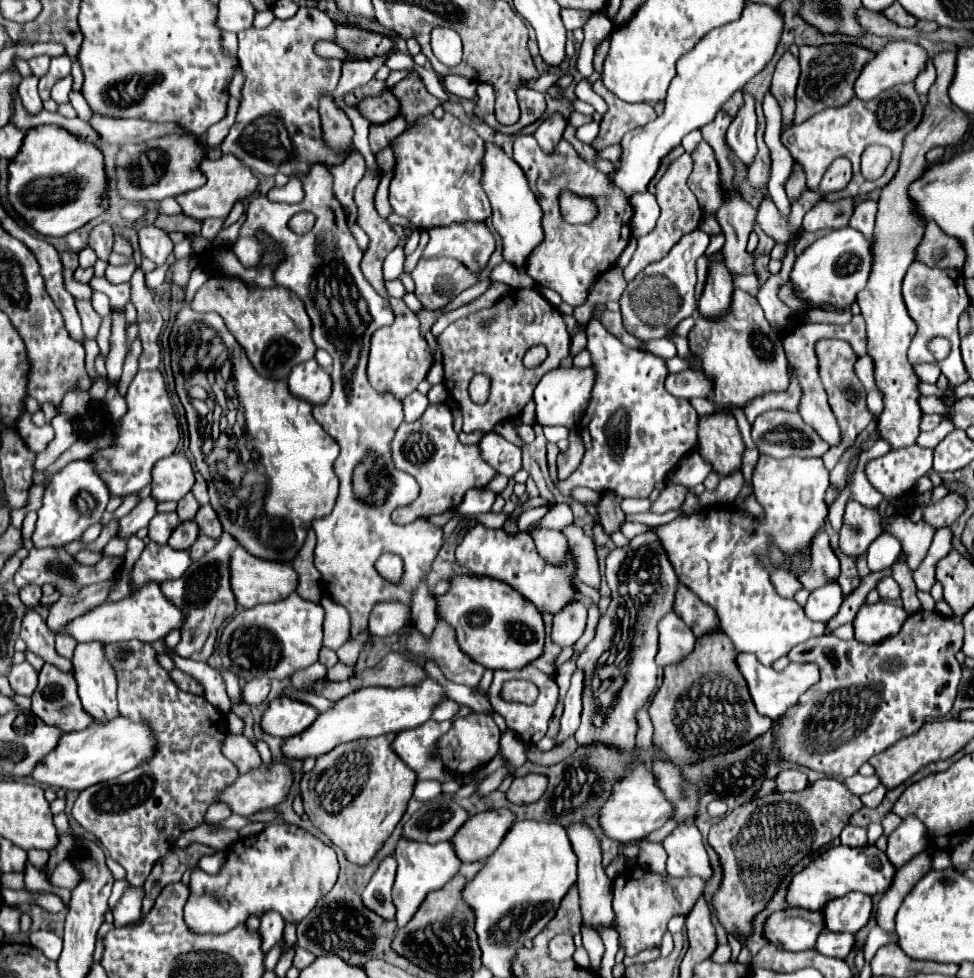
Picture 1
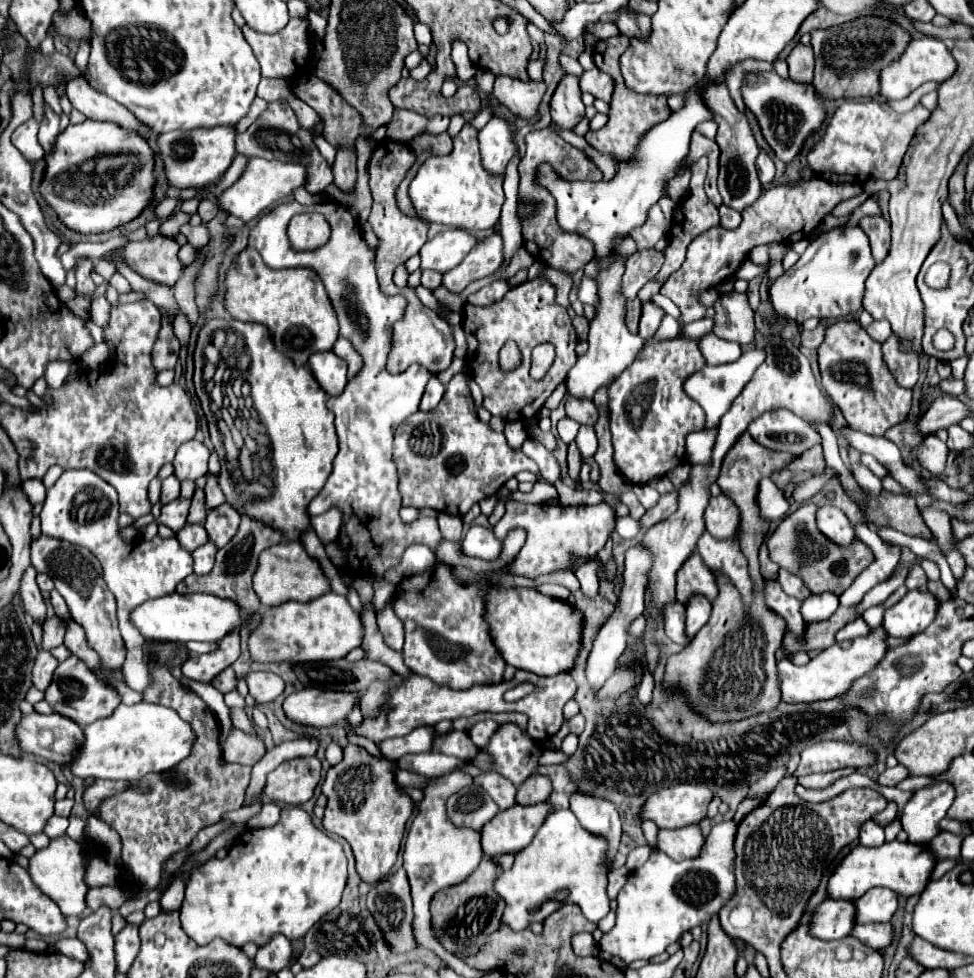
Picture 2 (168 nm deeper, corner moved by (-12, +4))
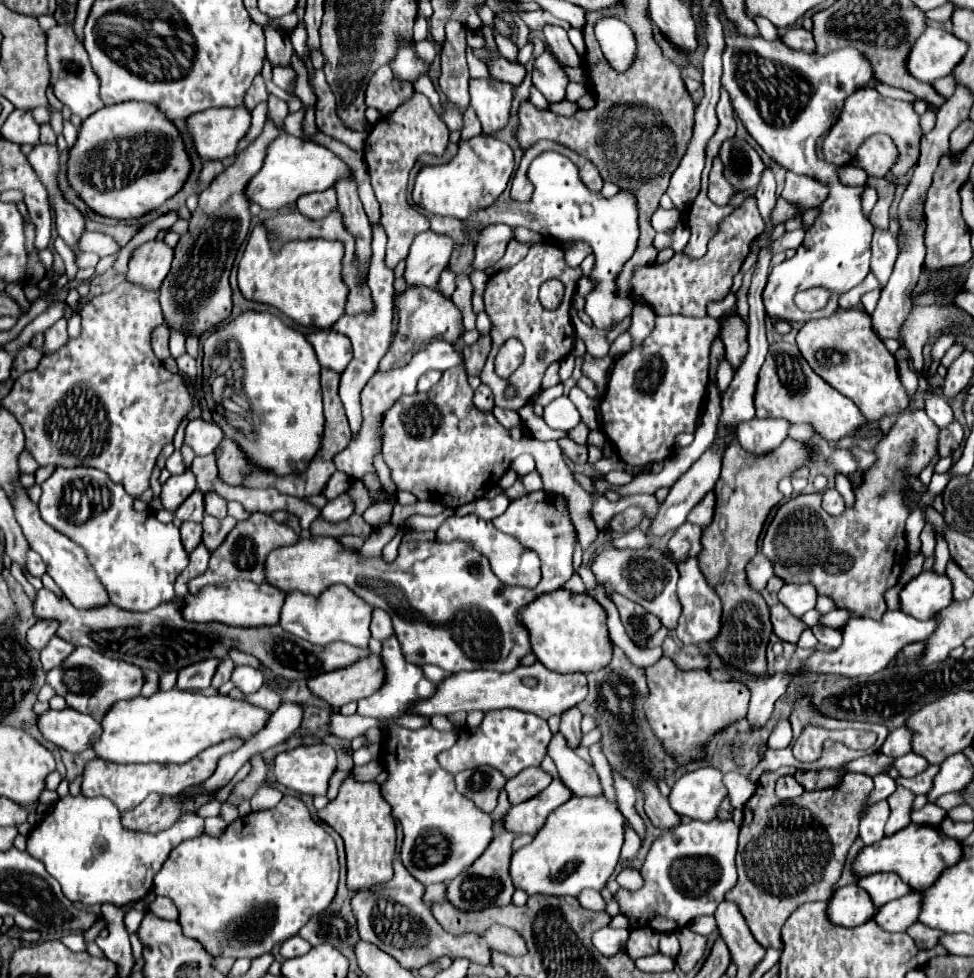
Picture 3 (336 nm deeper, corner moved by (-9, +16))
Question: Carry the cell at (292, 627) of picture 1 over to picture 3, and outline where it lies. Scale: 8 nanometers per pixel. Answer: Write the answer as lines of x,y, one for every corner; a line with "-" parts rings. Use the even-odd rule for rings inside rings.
334,584
320,596
290,592
282,606
280,626
292,632
298,638
308,640
310,644
330,644
336,640
348,642
356,648
368,648
370,640
370,622
372,622
372,606
366,604
360,596
356,596
348,586

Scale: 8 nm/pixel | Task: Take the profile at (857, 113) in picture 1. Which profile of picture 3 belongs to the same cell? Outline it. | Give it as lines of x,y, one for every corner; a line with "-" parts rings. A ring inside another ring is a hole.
860,88
858,92
854,92
852,98
846,100
844,110
840,114
840,120
830,128
828,136
824,138
824,158
836,166
846,166
854,160
858,146
864,142
864,138
884,132
888,134
894,144
898,146
898,162
892,168
894,176
904,176
914,164
916,164
916,156
918,156
918,148
920,148
920,116
914,112
912,102
902,102
902,100
892,100
892,98
884,98
878,94
876,88

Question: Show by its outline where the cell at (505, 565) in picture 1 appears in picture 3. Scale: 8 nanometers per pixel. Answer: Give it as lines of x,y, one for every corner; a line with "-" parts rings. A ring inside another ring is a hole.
476,514
468,516
452,516
448,518
438,530
436,538
440,542
452,542
452,540
464,540
466,544
472,544
480,554
484,554
490,562
494,574
506,584
506,586
522,586
522,588
534,588
541,579
540,560
535,551
524,547
515,538
506,535
494,527
492,522
486,522
478,518

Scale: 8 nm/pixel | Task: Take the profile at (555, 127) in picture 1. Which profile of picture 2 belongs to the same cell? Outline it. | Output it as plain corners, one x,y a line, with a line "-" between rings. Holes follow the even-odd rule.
563,76
553,98
551,98
551,118
559,130
573,130
585,116
585,106
581,102
579,78

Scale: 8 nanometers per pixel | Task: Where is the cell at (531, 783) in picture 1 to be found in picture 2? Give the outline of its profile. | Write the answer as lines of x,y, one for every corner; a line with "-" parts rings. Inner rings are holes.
529,776
517,790
519,804
539,804
545,802
551,794
551,780
547,776

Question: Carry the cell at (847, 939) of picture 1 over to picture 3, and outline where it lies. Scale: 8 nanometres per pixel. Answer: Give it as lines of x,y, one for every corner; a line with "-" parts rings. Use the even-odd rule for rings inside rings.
910,892
898,900
892,900
878,908
876,922
888,932
906,932
914,922
918,922
922,910
922,892

